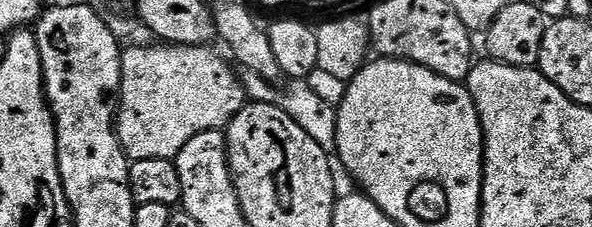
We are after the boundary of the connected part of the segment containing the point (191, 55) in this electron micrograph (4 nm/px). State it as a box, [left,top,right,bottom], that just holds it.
[117,43,249,160]

